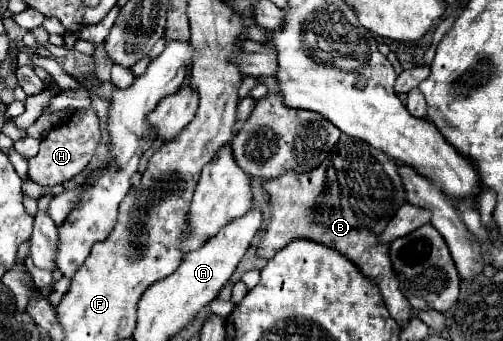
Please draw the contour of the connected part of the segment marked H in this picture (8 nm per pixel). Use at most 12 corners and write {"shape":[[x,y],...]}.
{"shape":[[75,110],[41,140],[31,180],[57,186],[89,164],[101,126]]}

